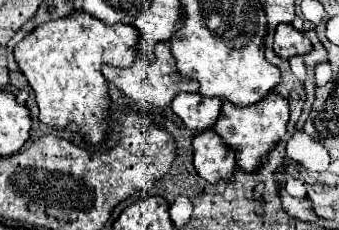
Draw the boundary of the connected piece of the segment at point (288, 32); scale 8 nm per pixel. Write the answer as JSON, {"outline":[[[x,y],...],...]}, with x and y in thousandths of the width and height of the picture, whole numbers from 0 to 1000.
{"outline":[[[817,109],[805,222],[835,257],[900,239],[917,222],[917,178],[900,161],[900,143],[876,135],[864,109]]]}

